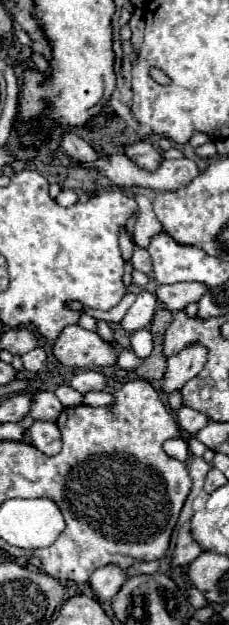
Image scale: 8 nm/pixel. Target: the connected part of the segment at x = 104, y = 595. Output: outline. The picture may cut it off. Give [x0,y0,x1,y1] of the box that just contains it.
[92,564,128,600]

